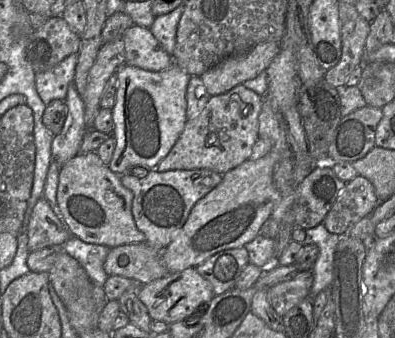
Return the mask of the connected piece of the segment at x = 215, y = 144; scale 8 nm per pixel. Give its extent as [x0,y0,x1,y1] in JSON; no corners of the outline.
[153,84,264,174]

